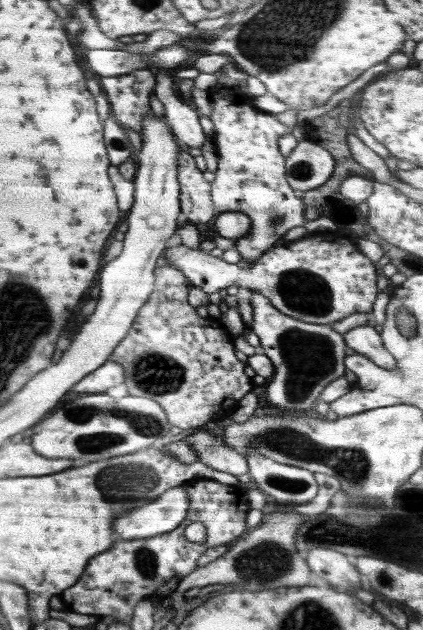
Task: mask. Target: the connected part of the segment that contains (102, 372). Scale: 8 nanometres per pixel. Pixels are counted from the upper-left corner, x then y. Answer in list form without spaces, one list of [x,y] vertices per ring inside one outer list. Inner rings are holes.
[[[108,359],[100,368],[73,385],[72,390],[74,392],[84,392],[84,394],[106,392],[108,388],[124,383],[124,378],[123,368],[117,362]]]

